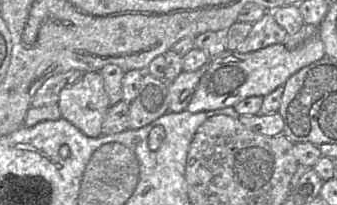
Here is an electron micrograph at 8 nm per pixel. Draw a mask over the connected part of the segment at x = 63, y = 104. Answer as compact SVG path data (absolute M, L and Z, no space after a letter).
M86 72L73 85L63 88L57 104L61 117L73 124L83 134L89 137L102 135L102 125L111 105L100 72Z

